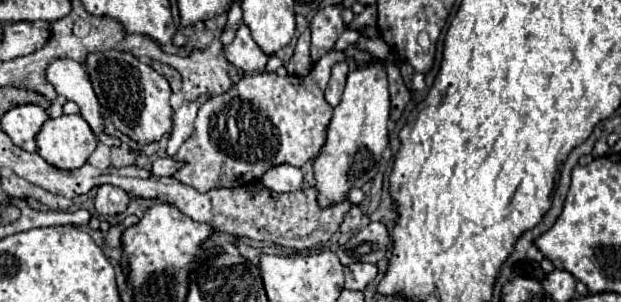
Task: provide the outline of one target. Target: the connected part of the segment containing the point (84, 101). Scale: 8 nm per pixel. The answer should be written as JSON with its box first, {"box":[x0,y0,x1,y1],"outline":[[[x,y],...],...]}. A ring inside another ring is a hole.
{"box":[46,58,118,146],"outline":[[[68,58],[56,60],[48,66],[46,78],[60,96],[80,106],[80,116],[90,124],[92,132],[100,138],[100,142],[104,142],[106,146],[118,146],[118,138],[102,134],[102,114],[98,108],[98,100],[84,74],[84,68],[78,62]]]}

